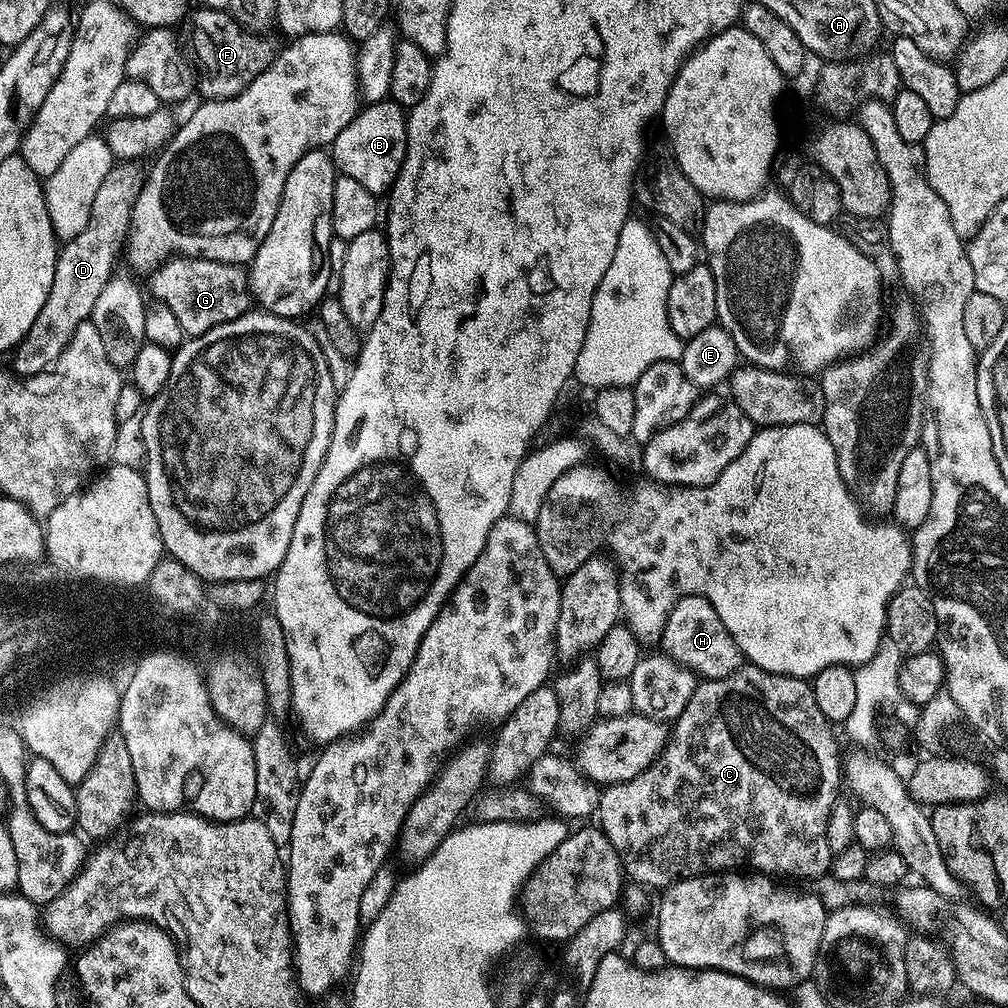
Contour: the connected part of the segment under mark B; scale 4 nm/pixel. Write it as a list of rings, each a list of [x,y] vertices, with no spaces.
[[[385,98],[361,107],[356,117],[334,138],[330,145],[330,155],[336,163],[339,175],[354,178],[361,186],[366,186],[370,194],[383,197],[398,178],[402,162],[408,153],[408,122],[405,109]]]

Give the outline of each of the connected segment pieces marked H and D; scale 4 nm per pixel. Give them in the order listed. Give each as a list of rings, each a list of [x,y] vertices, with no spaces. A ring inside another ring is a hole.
[[[683,596],[674,606],[674,610],[670,610],[659,647],[663,655],[705,680],[726,678],[742,667],[742,653],[739,646],[734,642],[730,630],[722,626],[718,610],[710,606],[705,596]]]
[[[116,162],[112,169],[102,178],[102,186],[98,186],[98,194],[94,194],[94,206],[90,206],[90,222],[78,238],[67,241],[59,249],[56,258],[56,269],[54,270],[54,282],[50,282],[50,294],[46,294],[46,302],[42,302],[42,310],[38,318],[34,318],[34,326],[24,335],[15,349],[16,365],[14,371],[17,376],[37,376],[55,364],[56,359],[62,354],[62,350],[67,346],[74,330],[91,317],[94,310],[94,301],[98,299],[98,294],[102,294],[102,286],[112,279],[117,271],[116,259],[121,259],[128,242],[128,231],[132,225],[132,215],[134,214],[134,202],[138,202],[138,194],[144,188],[146,179],[145,169],[139,168],[136,162]]]

